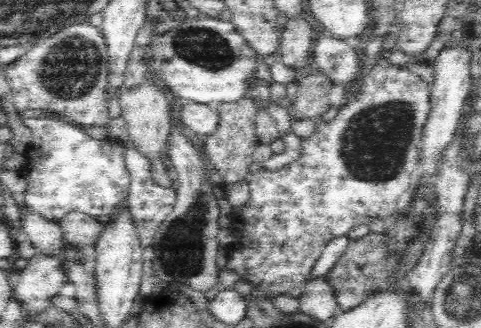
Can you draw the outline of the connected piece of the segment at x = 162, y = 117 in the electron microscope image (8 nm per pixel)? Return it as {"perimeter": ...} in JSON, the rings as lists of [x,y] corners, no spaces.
{"perimeter":[[[149,79],[143,80],[135,88],[122,90],[120,94],[121,118],[124,118],[129,133],[128,144],[133,144],[150,163],[153,160],[161,162],[161,154],[167,153],[167,140],[171,132],[169,118],[169,101],[164,91]]]}

